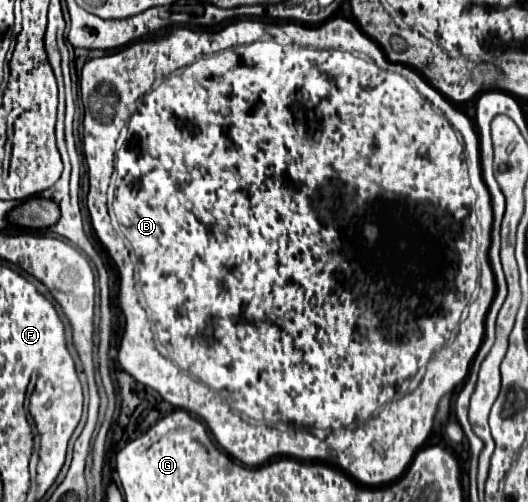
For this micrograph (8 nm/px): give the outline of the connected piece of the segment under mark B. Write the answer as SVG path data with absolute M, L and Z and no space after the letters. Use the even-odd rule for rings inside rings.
M338 17L338 18L333 18L333 19L329 19L329 20L327 20L327 21L326 21L326 22L324 22L324 23L326 23L326 24L323 24L323 26L319 26L319 27L309 27L309 26L300 26L300 23L296 23L296 22L291 22L291 21L289 21L289 22L286 22L286 23L284 23L284 24L283 24L283 26L275 26L275 24L264 24L264 23L263 23L263 22L260 22L260 21L255 21L255 20L239 20L239 22L233 22L233 24L229 24L229 26L225 26L225 28L223 28L223 30L219 30L219 32L203 32L203 30L191 30L191 28L179 28L179 30L171 30L171 32L169 32L169 34L165 34L165 36L163 36L163 38L157 38L157 40L149 40L149 42L147 42L147 40L141 40L141 42L135 42L135 44L131 44L131 46L127 46L127 48L123 48L123 50L119 50L119 52L115 52L115 54L109 54L109 56L103 56L103 58L93 58L93 60L89 60L89 62L85 62L85 66L83 66L83 74L81 74L81 100L83 100L83 106L85 106L85 120L83 120L83 154L85 154L85 162L87 162L87 168L89 168L89 196L87 196L87 208L89 208L89 214L91 214L91 224L93 224L93 230L95 230L95 234L97 234L97 238L99 238L99 242L101 242L101 244L103 244L103 246L105 246L105 248L107 248L107 252L109 252L109 256L111 256L111 258L113 258L113 262L115 262L115 266L117 266L117 272L119 272L119 274L118 274L118 277L119 277L119 308L121 308L121 312L123 312L123 316L125 316L125 328L123 328L123 336L121 336L121 344L119 344L119 366L121 366L121 370L123 370L123 372L127 372L127 374L129 374L129 376L133 376L133 378L135 378L135 380L137 380L137 382L141 382L141 384L145 384L145 386L149 386L149 388L153 388L153 390L157 390L157 392L159 392L159 394L161 394L161 398L163 398L163 400L167 400L167 402L169 402L169 404L171 404L171 406L175 406L175 408L181 408L181 410L185 410L185 412L191 412L191 414L195 414L195 416L199 416L199 418L201 418L201 420L203 420L203 422L205 422L205 424L207 424L207 426L209 426L209 430L211 430L211 434L213 434L213 436L215 436L215 441L216 441L216 442L217 442L217 444L218 444L218 446L219 446L219 447L220 447L220 448L221 448L221 449L222 449L222 450L223 450L223 451L225 451L225 452L226 452L226 453L227 453L227 454L228 454L228 455L229 455L229 456L233 456L233 458L237 458L237 460L239 460L239 462L243 462L243 464L247 464L247 466L261 466L261 464L265 464L265 462L269 462L269 460L271 460L271 458L275 458L275 456L289 456L289 458L297 458L297 460L309 460L309 462L323 462L323 464L327 464L327 466L331 466L331 468L341 468L341 472L345 472L345 474L347 474L347 476L351 476L351 478L353 478L353 480L355 480L355 482L359 482L359 484L363 484L363 486L381 486L381 484L391 484L391 482L395 482L395 480L397 480L397 478L401 478L401 476L403 476L403 472L405 472L405 470L407 470L407 466L409 466L409 464L411 464L411 460L413 460L413 456L415 456L415 452L417 452L417 450L419 450L419 448L421 448L421 444L425 444L425 443L426 443L426 442L427 442L427 441L428 441L428 439L429 439L429 437L430 437L430 435L431 435L431 434L432 434L432 432L433 432L433 418L435 418L435 412L437 412L437 404L439 404L439 400L441 400L441 398L443 398L443 396L445 396L445 394L447 394L447 392L451 392L451 390L453 390L453 388L455 388L455 386L457 386L457 384L461 384L461 382L463 382L463 380L465 380L465 376L467 376L467 372L469 372L469 364L471 364L471 360L473 360L473 362L472 362L472 364L471 364L471 367L470 367L470 370L471 370L471 368L473 368L473 364L477 364L477 379L478 379L478 373L479 373L479 370L480 370L480 366L481 366L481 363L482 363L482 361L483 361L483 360L484 360L484 359L485 359L485 357L486 357L486 356L487 356L487 354L488 354L488 353L489 353L489 351L490 351L490 350L491 350L491 348L492 348L492 346L493 346L493 344L494 344L494 342L495 342L495 338L496 338L496 333L495 333L495 331L496 331L496 319L497 319L497 315L498 315L498 312L499 312L499 310L500 310L500 308L501 308L501 306L502 306L502 304L503 304L503 302L504 302L504 301L505 301L505 298L506 298L506 296L507 296L507 293L508 293L508 290L507 290L507 283L506 283L506 280L505 280L505 275L504 275L504 272L503 272L503 268L502 268L502 264L501 264L501 260L500 260L500 245L501 245L501 236L500 236L500 227L501 227L501 224L499 224L499 228L497 228L497 230L495 230L495 228L493 228L493 224L491 224L491 244L489 244L489 248L490 248L490 249L489 249L489 260L490 260L490 262L491 262L491 267L492 267L492 269L493 269L493 272L494 272L494 274L495 274L495 279L496 279L496 284L495 284L495 282L479 282L479 278L481 278L481 268L479 268L479 262L477 262L477 232L475 232L475 224L477 224L477 216L475 216L475 212L473 212L473 204L475 204L475 192L473 192L473 184L475 184L475 186L477 186L477 188L487 188L487 192L489 192L489 190L488 190L488 187L487 187L487 185L486 185L486 183L485 183L485 182L484 182L484 180L483 180L483 176L482 176L482 170L481 170L481 163L480 163L480 156L479 156L479 158L475 158L475 156L473 156L473 158L467 158L467 156L465 156L465 148L479 148L479 140L477 140L477 142L473 142L473 144L471 144L471 146L469 146L469 144L461 144L461 140L459 140L459 132L461 132L461 134L463 134L463 136L465 136L465 134L467 134L467 136L469 136L469 132L471 132L471 136L475 136L475 138L478 138L478 134L477 134L477 132L476 132L476 130L475 130L475 127L474 127L474 124L473 124L473 123L472 123L472 122L471 122L471 120L470 120L470 119L469 119L469 118L468 118L468 117L467 117L467 116L466 116L466 115L465 115L465 114L463 114L463 113L462 113L462 112L460 112L460 111L459 111L459 110L458 110L458 109L456 109L456 107L455 107L455 106L454 106L454 105L453 105L453 103L452 103L452 102L451 102L451 101L449 101L449 100L448 100L448 99L447 99L447 98L446 98L446 97L445 97L445 96L443 96L443 95L442 95L442 94L441 94L441 93L440 93L440 92L439 92L439 91L437 91L437 90L436 90L436 89L435 89L435 88L433 88L433 86L431 86L431 84L429 84L429 82L427 82L427 80L425 80L425 78L423 78L423 76L421 76L421 74L419 74L419 72L413 72L413 70L411 70L411 68L407 68L407 66L403 66L403 64L393 64L393 66L391 66L391 68L389 68L389 64L387 64L387 62L383 62L383 60L387 60L387 58L385 58L385 54L384 54L384 52L381 52L381 47L380 47L380 48L379 48L379 46L377 46L377 44L375 44L375 42L373 42L373 40L371 40L371 38L369 38L369 36L365 36L365 34L363 34L363 32L361 32L361 30L359 30L359 26L357 26L357 24L356 24L356 23L354 23L354 22L352 22L352 21L350 21L350 20L347 20L347 19L344 19L344 18L339 18L339 17ZM275 32L279 32L279 34L281 34L281 32L283 32L283 36L285 36L285 38L275 38ZM311 428L321 428L321 430L329 430L329 434L327 434L327 436L325 436L325 440L319 440L319 438L317 438L317 436L315 436L315 434L311 434L311 432L309 432L309 430L311 430Z

